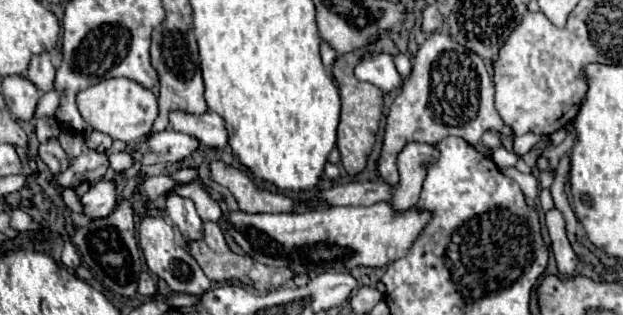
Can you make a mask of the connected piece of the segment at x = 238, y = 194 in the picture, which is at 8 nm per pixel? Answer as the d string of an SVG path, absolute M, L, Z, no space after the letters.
M222 161L210 163L210 175L216 183L228 187L234 193L240 209L246 213L282 213L292 211L296 205L294 199L274 193L266 187L258 187L246 173L224 165Z

